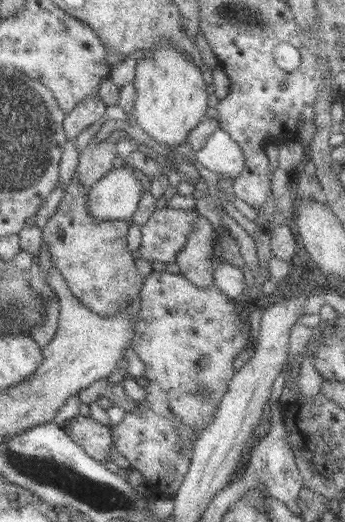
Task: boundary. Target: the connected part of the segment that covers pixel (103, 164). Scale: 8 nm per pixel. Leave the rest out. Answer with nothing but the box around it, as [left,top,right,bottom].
[75,141,118,188]

